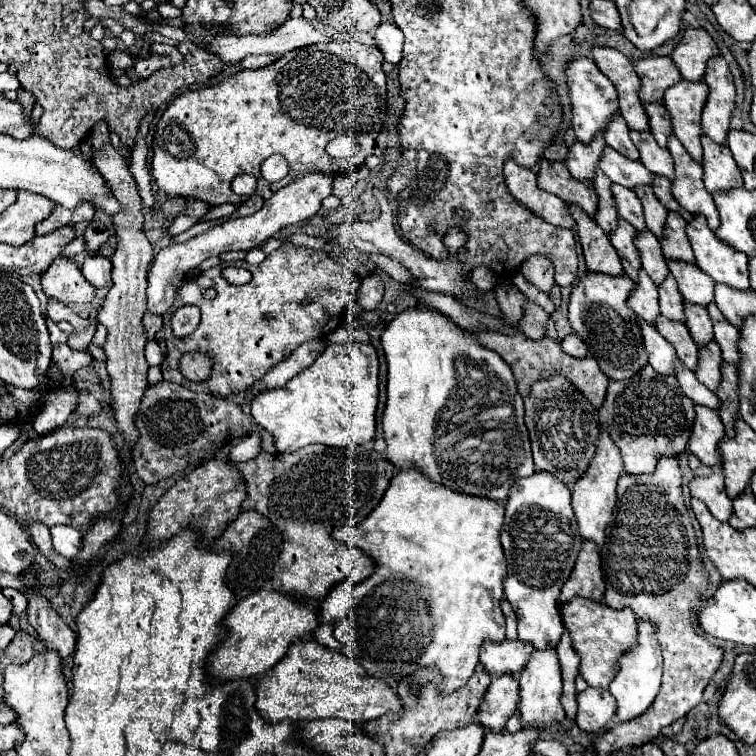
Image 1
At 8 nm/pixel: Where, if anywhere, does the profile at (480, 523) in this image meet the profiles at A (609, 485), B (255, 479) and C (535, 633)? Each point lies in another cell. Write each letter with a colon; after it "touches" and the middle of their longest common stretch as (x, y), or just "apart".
A: apart
B: touches (354, 547)
C: touches (502, 550)

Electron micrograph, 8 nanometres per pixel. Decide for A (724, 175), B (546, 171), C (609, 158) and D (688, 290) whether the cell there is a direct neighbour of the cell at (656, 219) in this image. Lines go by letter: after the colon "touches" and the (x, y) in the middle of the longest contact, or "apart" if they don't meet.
A: apart
B: apart
C: touches (641, 184)
D: apart

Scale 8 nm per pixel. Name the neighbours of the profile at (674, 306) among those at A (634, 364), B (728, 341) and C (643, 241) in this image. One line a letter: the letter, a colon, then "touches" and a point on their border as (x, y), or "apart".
A: apart
B: apart
C: touches (664, 278)

